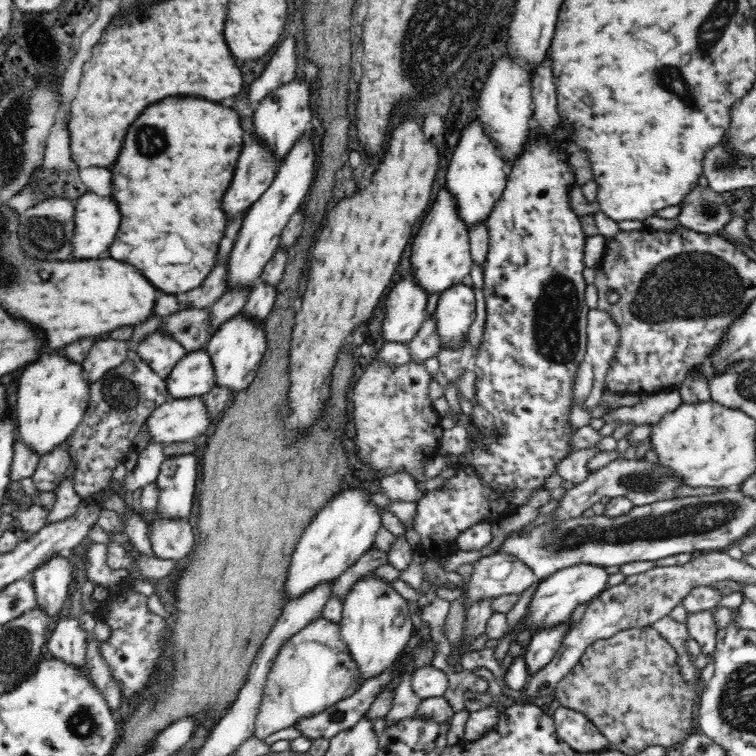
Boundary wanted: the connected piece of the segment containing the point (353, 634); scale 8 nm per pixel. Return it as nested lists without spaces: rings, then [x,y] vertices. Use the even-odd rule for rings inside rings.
[[[362,577],[344,600],[343,615],[339,622],[340,636],[346,643],[350,657],[354,659],[356,675],[362,683],[390,669],[413,643],[414,617],[410,614],[406,599],[392,587],[390,579],[384,582],[374,577]]]

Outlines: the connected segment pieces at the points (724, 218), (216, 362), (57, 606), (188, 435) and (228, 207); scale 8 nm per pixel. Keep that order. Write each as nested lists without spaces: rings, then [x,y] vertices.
[[[710,187],[692,190],[684,197],[677,222],[700,234],[715,234],[734,216],[728,212],[722,193]]]
[[[241,312],[240,318],[232,317],[224,321],[209,338],[206,349],[214,367],[214,382],[218,387],[226,387],[230,397],[243,393],[257,377],[266,348],[266,337],[263,327],[258,327],[252,319]]]
[[[66,554],[56,555],[40,565],[33,572],[31,580],[39,608],[55,622],[68,602],[72,582],[72,566]]]
[[[202,397],[168,400],[155,408],[144,422],[147,444],[164,446],[194,440],[210,424]]]
[[[256,135],[253,138],[252,146],[244,146],[240,154],[234,180],[222,202],[222,210],[228,214],[228,220],[246,214],[269,189],[278,169],[274,157],[260,145]]]

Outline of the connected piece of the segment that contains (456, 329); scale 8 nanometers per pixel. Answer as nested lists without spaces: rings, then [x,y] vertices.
[[[458,283],[438,296],[434,314],[441,349],[457,351],[468,342],[470,326],[476,318],[474,288]]]

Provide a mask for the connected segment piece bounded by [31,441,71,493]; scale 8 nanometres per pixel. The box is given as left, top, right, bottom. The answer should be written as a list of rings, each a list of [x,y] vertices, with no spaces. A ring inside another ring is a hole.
[[[64,441],[58,448],[55,448],[52,454],[39,458],[36,471],[31,477],[39,493],[53,491],[63,480],[63,474],[68,470],[71,462],[66,448],[68,448],[68,441]]]

